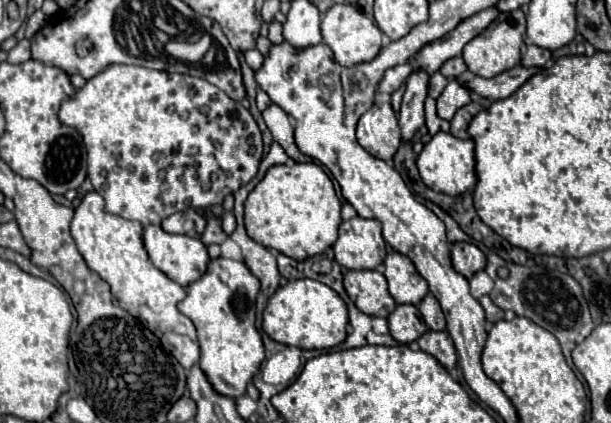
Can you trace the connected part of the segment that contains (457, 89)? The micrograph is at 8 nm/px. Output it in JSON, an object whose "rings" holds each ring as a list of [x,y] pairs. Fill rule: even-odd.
{"rings":[[[450,80],[448,86],[444,88],[444,92],[436,100],[436,114],[442,120],[450,122],[450,118],[456,114],[456,110],[466,106],[468,102],[470,102],[470,92],[458,80]]]}

